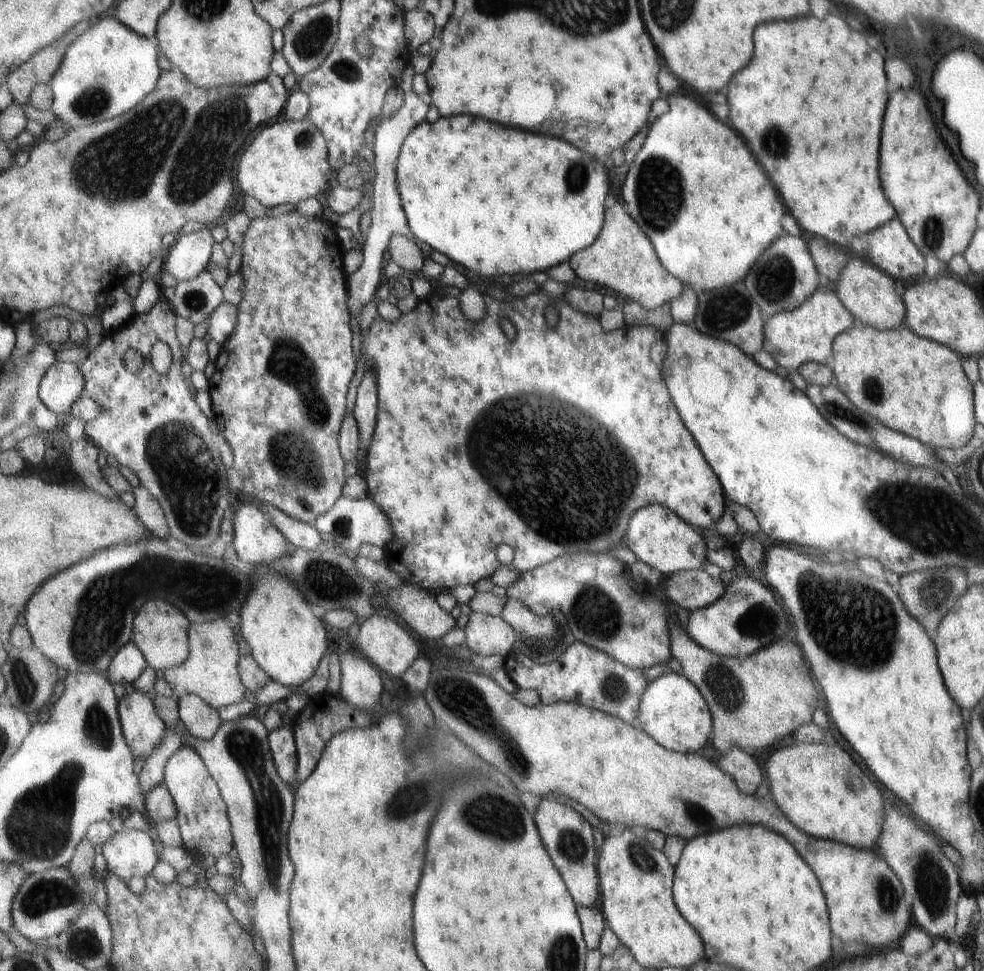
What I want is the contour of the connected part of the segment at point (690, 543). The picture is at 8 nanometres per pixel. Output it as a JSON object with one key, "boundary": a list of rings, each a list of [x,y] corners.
{"boundary":[[[654,504],[638,510],[632,517],[626,545],[638,556],[639,560],[660,571],[665,578],[694,568],[705,568],[709,559],[706,558],[706,546],[694,527],[686,522],[677,511],[669,506]]]}

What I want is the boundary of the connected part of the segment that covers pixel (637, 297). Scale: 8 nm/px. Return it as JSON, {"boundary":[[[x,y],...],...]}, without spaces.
{"boundary":[[[616,203],[607,208],[601,237],[594,246],[576,254],[571,263],[580,278],[612,288],[632,301],[641,302],[648,310],[655,311],[677,301],[685,293],[687,285],[666,268],[653,240],[630,216],[626,206],[625,203]]]}

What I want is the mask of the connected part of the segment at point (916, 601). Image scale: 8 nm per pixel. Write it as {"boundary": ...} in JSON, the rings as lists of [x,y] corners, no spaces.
{"boundary":[[[938,568],[938,570],[924,570],[914,572],[899,578],[900,589],[898,591],[902,604],[910,613],[910,616],[927,630],[928,636],[934,640],[940,621],[952,608],[958,598],[966,594],[968,584],[966,573],[960,568]]]}

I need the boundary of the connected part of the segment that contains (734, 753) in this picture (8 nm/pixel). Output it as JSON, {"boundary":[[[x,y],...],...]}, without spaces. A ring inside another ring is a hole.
{"boundary":[[[738,747],[723,756],[718,768],[734,778],[742,794],[754,795],[764,778],[756,757]]]}

